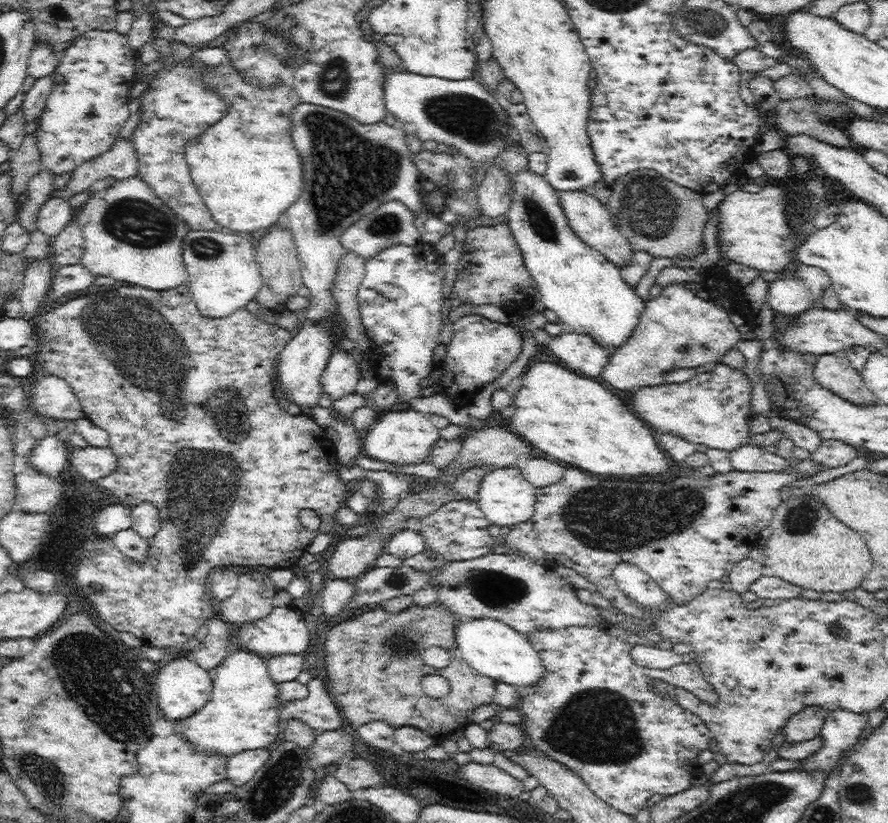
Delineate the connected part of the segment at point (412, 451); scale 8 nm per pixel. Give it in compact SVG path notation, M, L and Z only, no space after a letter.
M414 409L379 413L367 432L363 439L362 453L398 466L422 464L430 456L436 442L441 440L438 428L428 417Z

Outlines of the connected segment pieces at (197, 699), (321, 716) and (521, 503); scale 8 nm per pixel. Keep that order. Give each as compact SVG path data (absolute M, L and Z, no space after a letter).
M178 656L178 658L174 658L174 662L164 664L164 668L160 670L157 693L162 716L171 722L178 722L198 712L210 700L212 694L211 672L204 670L190 656Z
M312 678L307 684L308 696L289 700L280 711L280 721L297 719L317 731L338 730L342 716L324 686L320 678Z
M496 467L488 472L478 490L476 502L491 524L512 526L526 522L534 515L536 503L536 487L524 478L517 467Z

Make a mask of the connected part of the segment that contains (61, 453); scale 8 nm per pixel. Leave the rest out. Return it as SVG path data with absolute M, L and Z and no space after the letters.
M56 435L46 436L38 441L28 461L36 471L50 478L59 478L69 460L70 449L68 442L59 440Z

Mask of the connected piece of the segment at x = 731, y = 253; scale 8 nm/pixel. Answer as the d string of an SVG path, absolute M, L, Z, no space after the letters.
M767 185L756 193L738 188L727 194L717 206L721 256L746 264L750 269L784 272L784 266L792 262L797 246L801 245L788 223L790 212L786 208L792 204L789 193L784 186Z

